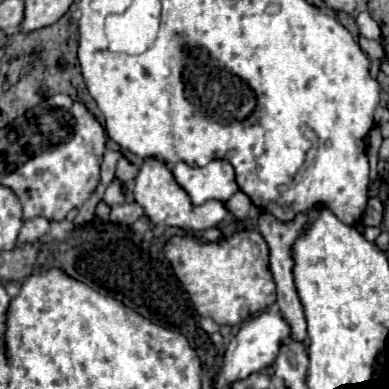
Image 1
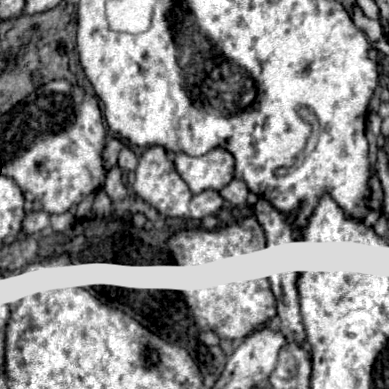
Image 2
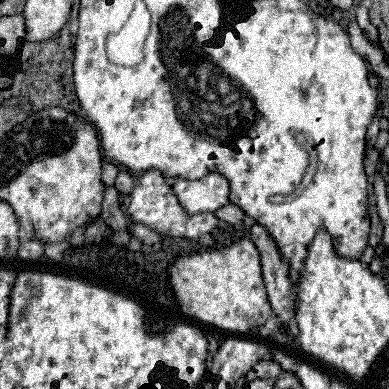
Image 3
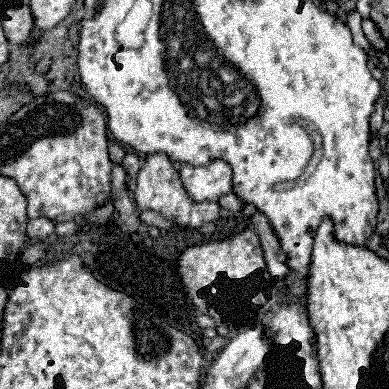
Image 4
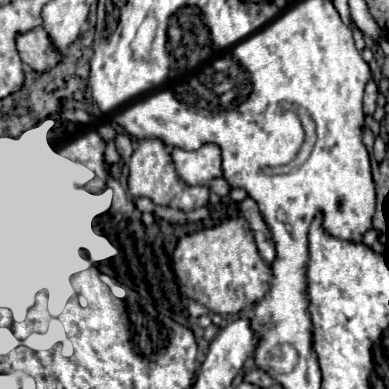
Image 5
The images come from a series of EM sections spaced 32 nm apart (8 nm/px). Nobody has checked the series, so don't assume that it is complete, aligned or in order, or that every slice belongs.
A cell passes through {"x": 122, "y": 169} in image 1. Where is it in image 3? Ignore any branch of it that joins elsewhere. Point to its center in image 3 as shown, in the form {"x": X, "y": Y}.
{"x": 124, "y": 182}

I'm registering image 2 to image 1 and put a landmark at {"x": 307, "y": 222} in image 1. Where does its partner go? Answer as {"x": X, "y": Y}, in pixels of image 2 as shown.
{"x": 306, "y": 206}

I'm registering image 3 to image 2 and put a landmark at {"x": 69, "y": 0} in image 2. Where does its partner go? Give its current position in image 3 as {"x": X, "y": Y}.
{"x": 66, "y": 29}

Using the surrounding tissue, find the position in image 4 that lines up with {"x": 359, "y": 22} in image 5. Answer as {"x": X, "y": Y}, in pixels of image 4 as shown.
{"x": 370, "y": 41}

